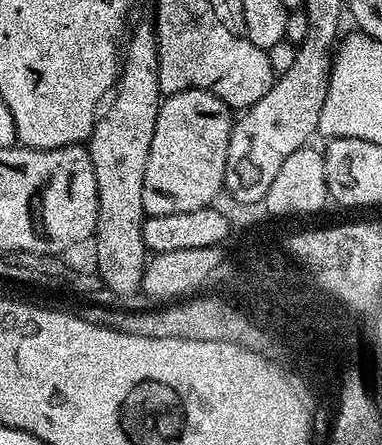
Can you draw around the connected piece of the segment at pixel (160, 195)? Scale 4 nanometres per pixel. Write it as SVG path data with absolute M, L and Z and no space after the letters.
M187 89L167 94L161 100L158 123L154 123L154 139L150 139L150 155L146 159L146 179L142 179L142 203L147 216L179 215L181 211L209 208L224 189L226 155L234 124L233 110L218 95L205 89Z

